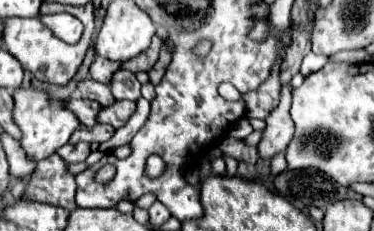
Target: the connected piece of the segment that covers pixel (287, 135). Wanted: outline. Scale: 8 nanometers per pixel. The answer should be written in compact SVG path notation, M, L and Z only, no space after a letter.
M282 87L278 105L264 119L266 131L264 131L262 143L258 145L260 159L270 159L290 145L290 139L294 137L294 121L290 117L290 103L292 103L292 89Z

